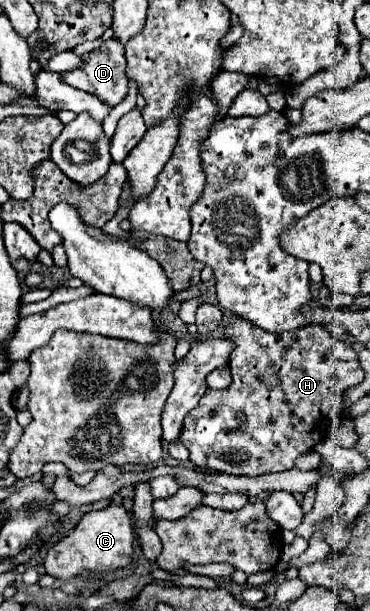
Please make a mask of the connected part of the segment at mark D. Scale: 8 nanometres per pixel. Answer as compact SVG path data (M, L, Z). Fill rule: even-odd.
M109 39L105 41L97 51L91 51L87 55L83 55L83 65L81 69L75 69L75 71L69 71L63 75L63 79L75 87L75 89L81 89L81 91L87 91L91 95L95 95L99 101L107 103L109 107L115 107L119 105L127 93L129 93L129 79L125 75L125 47L117 41L117 39Z

